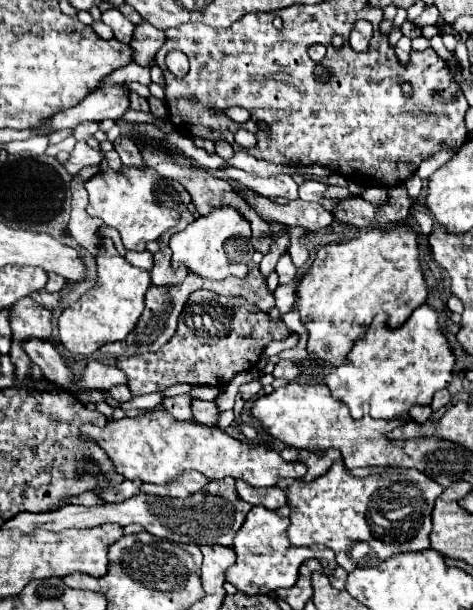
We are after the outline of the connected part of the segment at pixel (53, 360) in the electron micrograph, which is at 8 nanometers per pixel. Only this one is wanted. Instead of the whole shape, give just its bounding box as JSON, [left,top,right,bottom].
[23,339,75,389]

